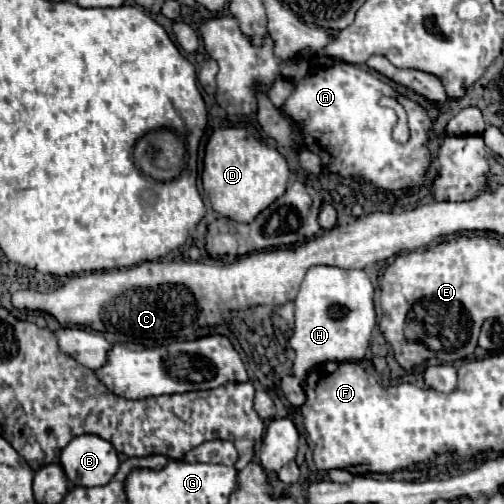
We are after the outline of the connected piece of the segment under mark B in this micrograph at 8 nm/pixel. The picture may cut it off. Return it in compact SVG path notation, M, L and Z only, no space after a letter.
M90 433L74 437L60 453L60 465L64 467L72 485L96 487L106 485L118 471L120 459L116 449Z

